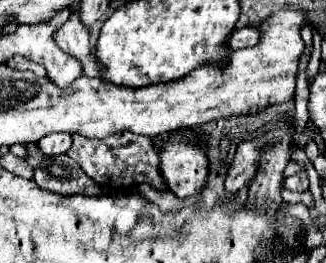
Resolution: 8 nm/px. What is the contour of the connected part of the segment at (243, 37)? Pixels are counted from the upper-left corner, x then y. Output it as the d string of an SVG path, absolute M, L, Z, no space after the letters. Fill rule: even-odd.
M241 28L241 30L235 30L229 40L227 40L227 46L231 50L241 50L241 48L251 48L255 46L255 42L259 40L259 30L257 28Z

